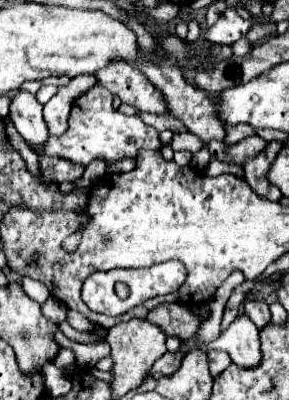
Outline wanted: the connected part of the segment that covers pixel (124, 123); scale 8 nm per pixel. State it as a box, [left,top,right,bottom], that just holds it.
[36,85,162,165]

